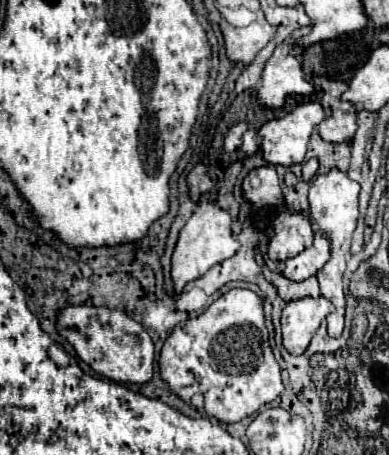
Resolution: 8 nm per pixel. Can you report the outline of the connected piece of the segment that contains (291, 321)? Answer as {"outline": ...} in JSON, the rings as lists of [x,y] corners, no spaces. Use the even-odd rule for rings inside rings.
{"outline":[[[300,298],[282,310],[282,338],[290,354],[304,354],[322,320],[334,310],[326,298]]]}

